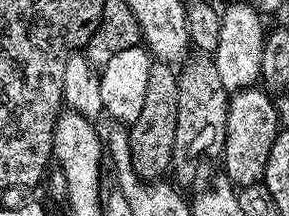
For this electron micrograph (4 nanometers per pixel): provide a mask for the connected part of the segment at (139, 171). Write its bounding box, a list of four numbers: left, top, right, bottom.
[129,62,180,182]

